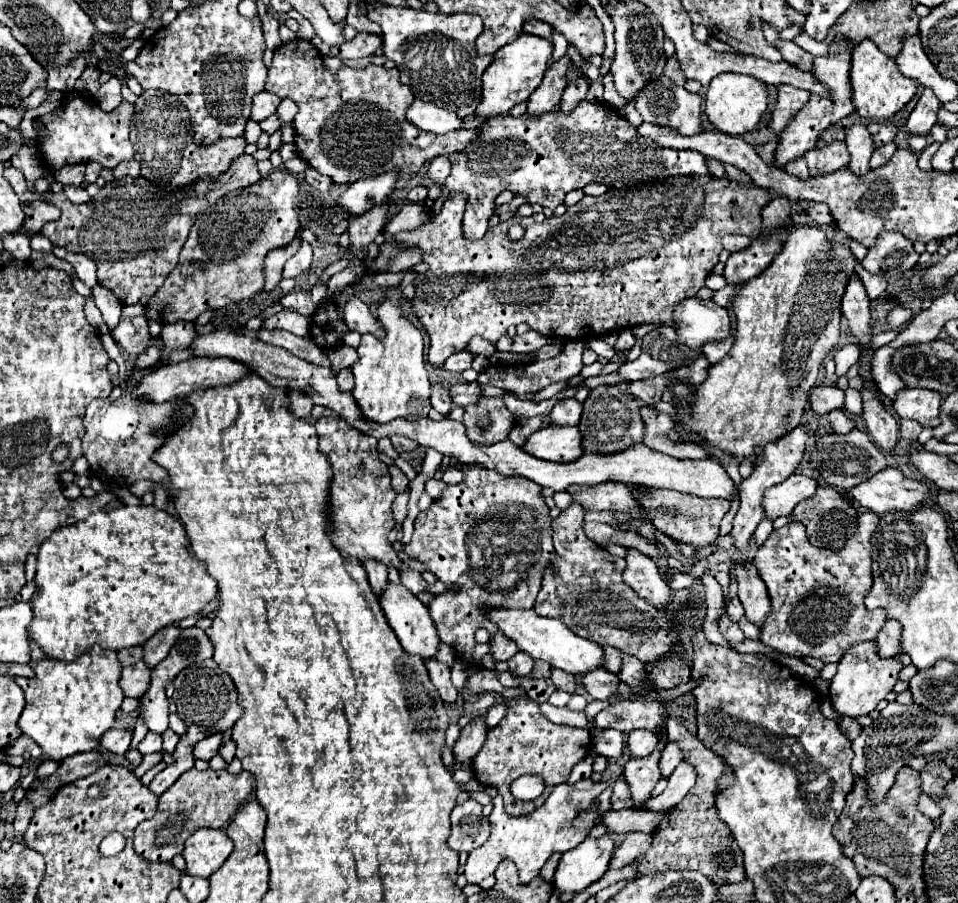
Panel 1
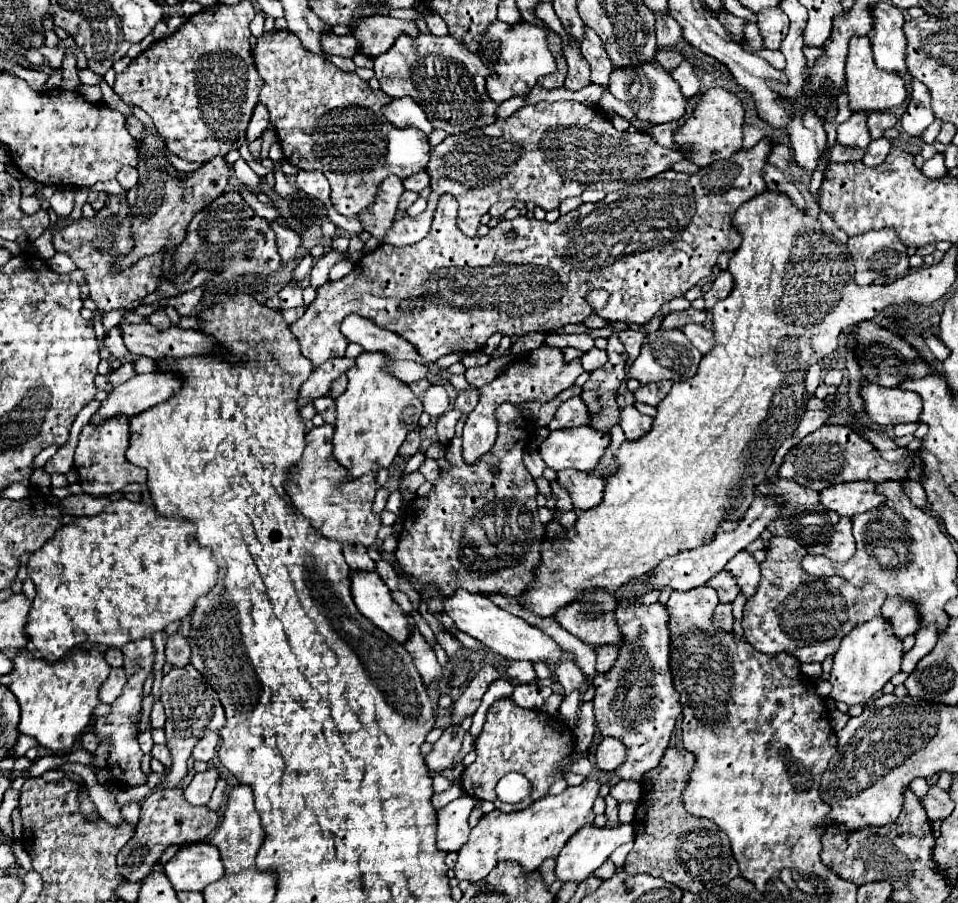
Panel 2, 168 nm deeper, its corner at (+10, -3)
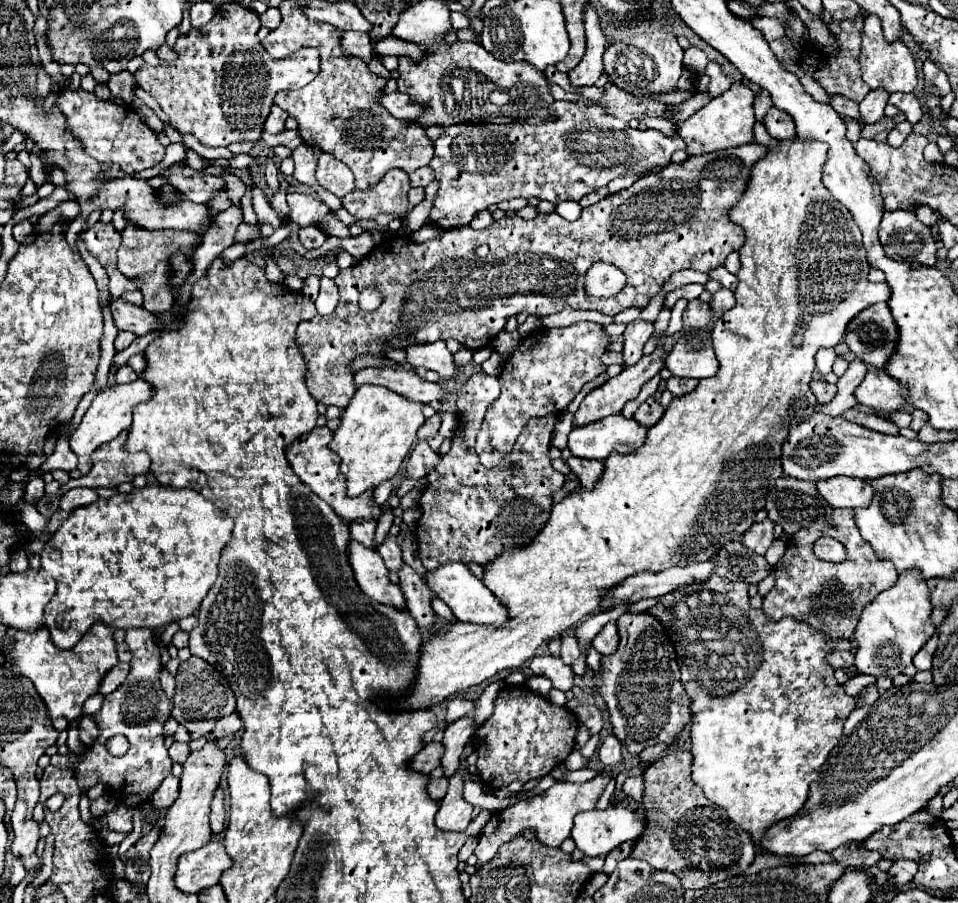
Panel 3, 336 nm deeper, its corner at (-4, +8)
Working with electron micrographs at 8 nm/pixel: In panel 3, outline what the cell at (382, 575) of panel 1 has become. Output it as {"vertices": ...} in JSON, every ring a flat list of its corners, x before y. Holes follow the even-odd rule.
{"vertices":[[360,520,350,524,350,534,352,540,364,544,366,548,376,548,374,534,376,534,376,520]]}

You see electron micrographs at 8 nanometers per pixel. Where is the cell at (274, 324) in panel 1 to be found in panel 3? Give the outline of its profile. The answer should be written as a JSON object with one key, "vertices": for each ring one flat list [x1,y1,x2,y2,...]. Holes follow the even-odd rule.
{"vertices":[[322,278,320,280,320,294,314,302,318,314,330,314,338,304,338,288,334,286,334,280]]}

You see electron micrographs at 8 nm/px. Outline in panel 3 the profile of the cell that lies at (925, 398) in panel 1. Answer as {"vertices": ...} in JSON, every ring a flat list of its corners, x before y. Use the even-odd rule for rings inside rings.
{"vertices":[[868,370,862,384,856,388,856,398,860,404,870,406,882,414,892,414,908,404,908,390,900,386,884,370]]}

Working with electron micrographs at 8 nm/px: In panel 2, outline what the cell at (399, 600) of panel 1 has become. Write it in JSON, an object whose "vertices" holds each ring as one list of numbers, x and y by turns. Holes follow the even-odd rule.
{"vertices":[[374,571,350,573,352,597,358,611,388,633,398,643,404,643,410,635,406,613,390,597,390,589,382,585,382,579]]}

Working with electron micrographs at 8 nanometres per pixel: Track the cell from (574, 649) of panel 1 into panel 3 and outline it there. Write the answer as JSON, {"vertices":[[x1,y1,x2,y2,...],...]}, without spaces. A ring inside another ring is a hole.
{"vertices":[[448,562,434,572,426,572,426,578,428,578,430,590,434,590,436,596,442,598,450,606,450,610,454,612,454,616,460,622,484,624,484,626,494,626,494,628,500,628,500,626,504,626,504,622,508,622,508,608,500,602,500,598,496,594,492,594,492,590,488,590,482,584,482,580,478,580,470,572,468,566,464,566,460,562]]}

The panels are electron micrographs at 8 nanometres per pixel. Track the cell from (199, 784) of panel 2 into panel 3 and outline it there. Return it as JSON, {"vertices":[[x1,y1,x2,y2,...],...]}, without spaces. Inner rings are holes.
{"vertices":[[218,786,216,794,212,798,212,814,210,814,210,826,212,834,220,834,224,830,226,822,226,806,224,806,224,788]]}

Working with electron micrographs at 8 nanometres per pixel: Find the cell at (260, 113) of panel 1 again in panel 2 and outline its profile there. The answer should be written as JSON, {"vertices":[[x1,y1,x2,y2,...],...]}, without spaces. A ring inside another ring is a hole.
{"vertices":[[260,103,256,109,254,109,254,117,248,125,248,131,246,131,246,139,248,141,254,141,262,135,262,131,266,131,270,125,270,115,268,115,268,109]]}

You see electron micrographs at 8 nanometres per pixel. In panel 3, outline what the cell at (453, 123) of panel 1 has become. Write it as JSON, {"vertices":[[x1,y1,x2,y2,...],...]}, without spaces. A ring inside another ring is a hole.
{"vertices":[[392,92,392,94,384,94,380,98,380,104,396,118,402,118,402,120,416,120,420,118,420,114,424,114,424,106,412,102,412,98,408,94,402,94,402,92]]}

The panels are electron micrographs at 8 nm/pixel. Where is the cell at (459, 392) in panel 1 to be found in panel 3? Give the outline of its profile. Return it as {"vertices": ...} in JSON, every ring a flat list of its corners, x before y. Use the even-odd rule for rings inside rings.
{"vertices":[[364,368,354,374,354,382,362,384,380,384,390,390,416,400,416,402,432,402,432,400,448,400,452,394,438,382,428,382,416,376,414,370,394,370,394,368]]}

